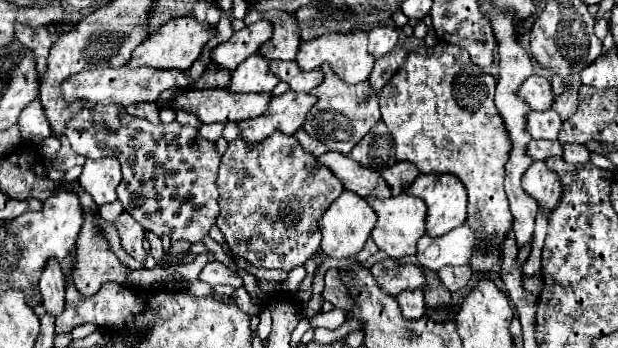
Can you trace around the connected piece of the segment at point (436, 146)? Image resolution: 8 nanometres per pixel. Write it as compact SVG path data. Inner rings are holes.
M442 41L426 53L410 53L400 71L380 91L380 113L394 137L396 159L414 163L420 173L450 173L464 183L468 191L468 225L474 229L474 235L482 239L482 245L492 253L484 255L482 261L470 261L474 275L500 271L502 237L510 233L514 223L504 193L504 165L506 157L510 157L510 137L506 137L502 117L498 117L498 109L494 109L494 91L496 79L488 71L476 67L464 49L446 45Z

